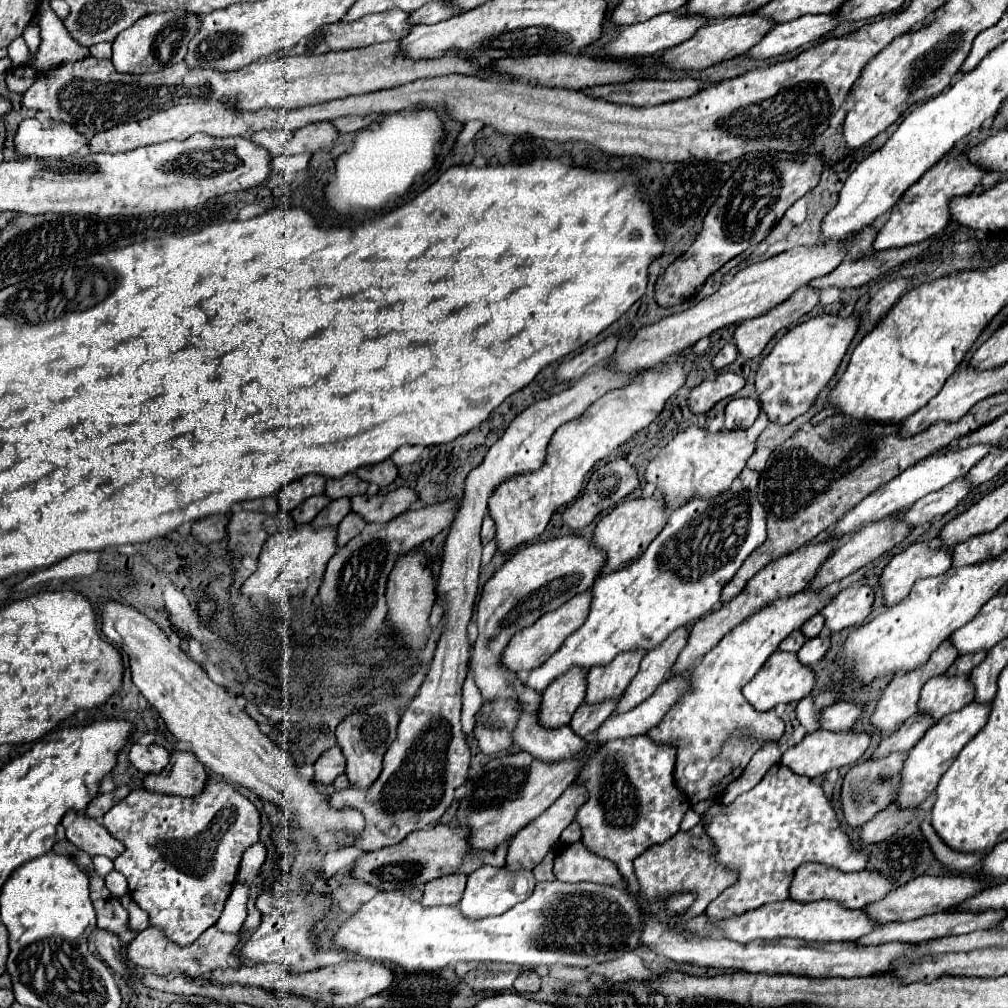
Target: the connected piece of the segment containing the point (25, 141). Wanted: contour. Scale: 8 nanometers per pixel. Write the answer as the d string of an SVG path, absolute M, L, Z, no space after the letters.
M25 119L15 137L21 157L67 157L87 145L87 137L63 121Z

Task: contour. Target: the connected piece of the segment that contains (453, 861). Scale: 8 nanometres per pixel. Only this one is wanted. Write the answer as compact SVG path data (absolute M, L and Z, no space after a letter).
M439 823L435 827L407 835L399 845L365 853L361 859L357 859L353 873L355 877L363 879L365 883L371 883L379 891L409 891L411 887L423 887L425 883L439 879L443 875L451 875L451 873L469 875L481 865L505 867L509 841L501 843L493 851L477 851L469 845L467 839L469 839L469 831L465 827Z

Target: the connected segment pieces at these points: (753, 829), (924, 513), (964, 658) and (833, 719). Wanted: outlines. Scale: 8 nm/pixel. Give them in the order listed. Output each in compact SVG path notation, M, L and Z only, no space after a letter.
M781 763L773 765L751 791L739 795L731 805L727 805L725 813L713 817L713 821L707 825L707 835L713 839L717 847L717 861L733 869L735 873L739 873L739 881L727 887L707 907L705 913L715 919L743 915L751 909L759 909L761 905L787 899L793 873L801 863L815 861L815 863L837 867L841 871L861 871L869 863L867 853L863 849L855 849L849 835L841 829L841 823L837 821L835 811L829 799L825 797L821 785L817 781L811 781L803 775L793 773L789 767Z
M965 477L955 479L951 485L929 493L927 497L919 499L911 509L907 509L903 513L903 521L907 521L909 525L917 527L923 525L927 521L931 521L933 517L943 517L947 511L951 511L961 499L967 497L967 493L973 489L975 485L971 485L971 481L967 481Z
M977 651L977 653L967 653L955 659L955 663L947 669L947 675L967 675L973 671L975 665L979 665L985 659L987 651Z
M847 701L835 703L821 713L821 727L831 729L831 731L851 729L861 717L861 713L863 713L863 705L847 703Z

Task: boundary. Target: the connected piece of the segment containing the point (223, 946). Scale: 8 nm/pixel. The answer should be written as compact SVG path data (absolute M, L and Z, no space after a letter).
M147 927L145 931L141 931L137 935L135 941L129 943L127 947L127 959L135 965L135 967L143 967L143 969L151 969L157 975L167 975L171 971L185 971L191 977L205 977L207 973L213 973L215 969L227 969L227 967L239 967L241 959L235 955L235 947L239 943L241 935L239 933L223 933L217 927L209 927L195 943L181 947L173 941L169 941L163 935L163 929L159 927Z

